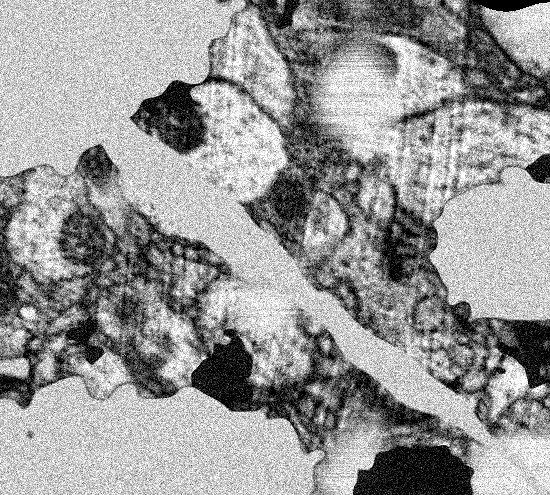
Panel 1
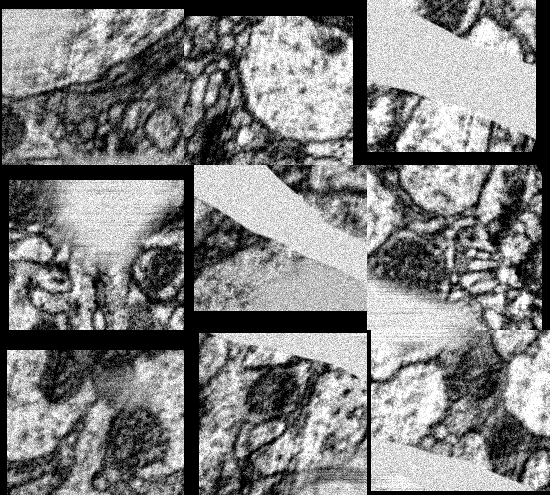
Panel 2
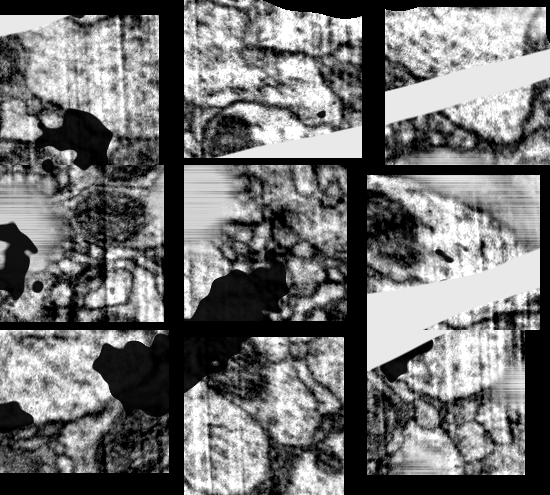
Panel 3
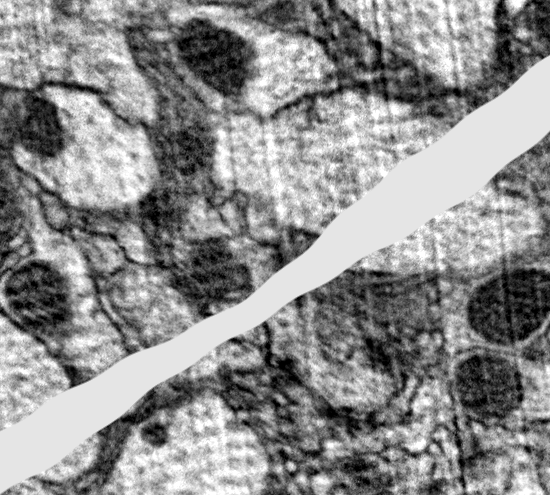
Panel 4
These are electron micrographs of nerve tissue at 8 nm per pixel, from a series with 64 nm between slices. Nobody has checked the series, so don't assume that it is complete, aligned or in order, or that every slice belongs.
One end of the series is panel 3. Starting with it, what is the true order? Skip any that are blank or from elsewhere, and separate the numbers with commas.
3, 4, 2, 1

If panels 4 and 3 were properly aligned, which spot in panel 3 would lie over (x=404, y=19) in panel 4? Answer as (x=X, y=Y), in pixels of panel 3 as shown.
(x=441, y=53)

